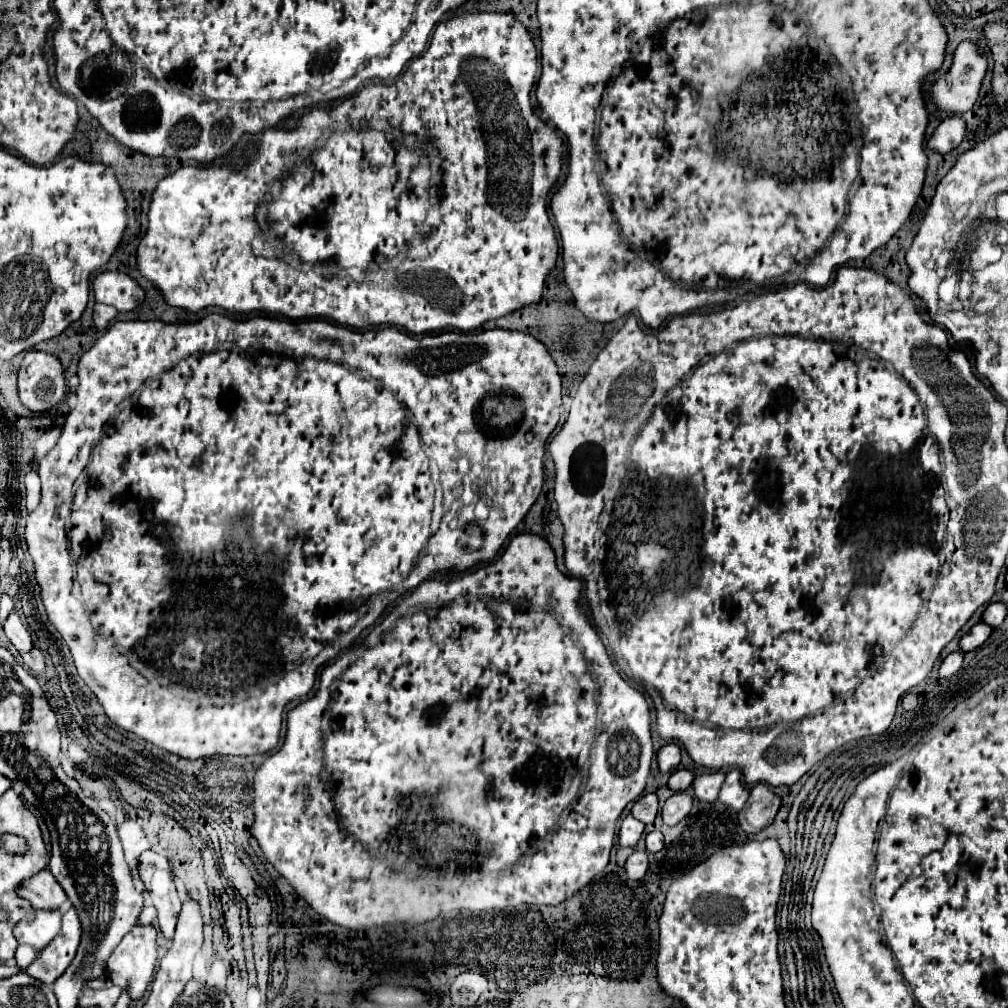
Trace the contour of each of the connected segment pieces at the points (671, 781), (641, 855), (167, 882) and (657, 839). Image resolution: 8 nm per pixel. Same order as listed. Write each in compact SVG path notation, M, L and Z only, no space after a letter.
M676 770L676 772L668 778L668 788L670 788L672 792L682 792L682 790L686 790L686 788L692 784L692 780L694 780L692 772L688 772L688 770Z
M632 852L626 860L626 874L632 880L642 880L648 870L648 856L646 852Z
M154 850L142 852L140 878L142 878L144 886L148 886L148 892L158 910L158 926L160 926L162 934L166 938L172 938L182 902L180 902L176 886L170 878L168 860L164 856L156 854Z
M650 832L646 836L646 848L648 848L648 852L658 852L658 850L662 850L662 846L664 846L662 832Z

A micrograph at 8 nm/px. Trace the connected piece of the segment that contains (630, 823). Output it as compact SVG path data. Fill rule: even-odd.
M626 816L620 824L620 832L618 832L618 846L636 846L636 842L640 840L644 826L640 820Z

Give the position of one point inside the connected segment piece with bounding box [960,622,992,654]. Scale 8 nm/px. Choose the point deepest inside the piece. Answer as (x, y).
(977, 636)

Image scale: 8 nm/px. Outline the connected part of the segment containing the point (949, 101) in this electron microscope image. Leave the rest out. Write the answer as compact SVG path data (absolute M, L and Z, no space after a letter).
M962 42L954 52L948 74L940 76L930 86L930 98L936 108L958 116L968 112L978 98L986 68L988 64L980 58L976 46L972 42Z

